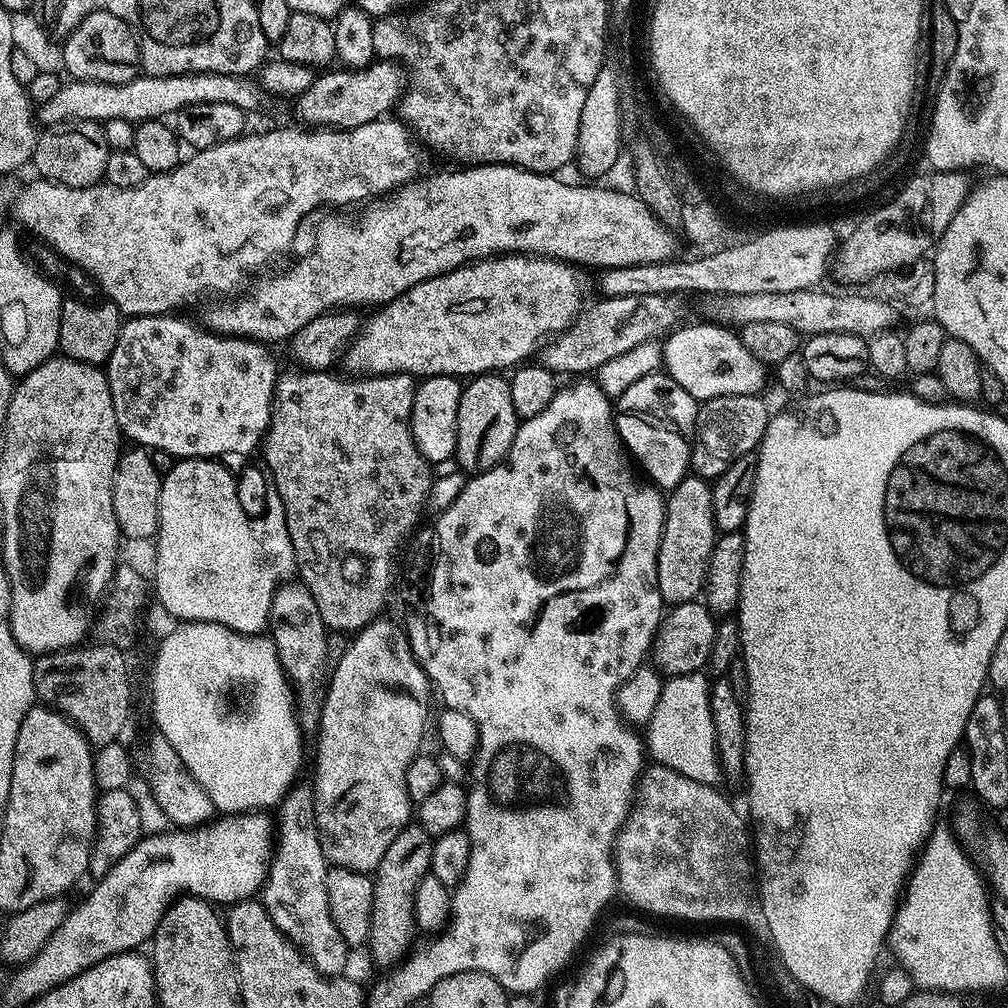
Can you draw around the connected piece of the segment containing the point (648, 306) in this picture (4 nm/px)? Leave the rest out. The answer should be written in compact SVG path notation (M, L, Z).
M642 294L641 296L600 298L593 308L592 305L587 307L577 317L575 324L555 337L543 349L545 352L542 363L544 367L557 374L595 373L597 368L610 362L610 358L618 358L618 354L626 354L626 350L634 350L634 346L642 346L642 342L647 340L659 341L665 334L673 331L681 323L680 315L688 308L684 300L687 299L680 294L671 296Z

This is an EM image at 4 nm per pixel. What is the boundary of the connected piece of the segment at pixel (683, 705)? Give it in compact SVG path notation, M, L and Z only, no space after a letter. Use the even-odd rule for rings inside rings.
M703 671L670 676L664 680L662 694L658 694L658 706L654 706L654 714L646 725L646 752L655 763L672 768L678 774L686 778L694 778L694 782L702 782L713 786L719 785L722 765L720 757L716 754L716 735L714 734L714 722L708 705L709 677L704 677Z

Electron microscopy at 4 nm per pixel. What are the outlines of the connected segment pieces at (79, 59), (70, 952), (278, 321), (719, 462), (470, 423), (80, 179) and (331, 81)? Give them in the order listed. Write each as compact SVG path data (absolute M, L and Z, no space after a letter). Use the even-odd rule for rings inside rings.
M92 12L71 32L63 37L64 68L71 79L89 80L90 82L106 82L121 84L130 82L141 75L140 43L136 41L136 33L122 18L109 12Z
M263 811L250 812L247 814L224 814L219 818L213 819L211 823L207 825L201 825L199 828L192 828L189 830L168 830L172 832L160 832L157 836L145 835L125 854L125 856L122 857L122 859L119 860L118 863L112 866L112 869L109 870L106 875L99 877L99 879L95 881L96 885L93 886L92 893L90 893L88 898L82 901L77 908L75 905L75 908L69 911L59 931L49 938L41 952L33 957L28 963L19 965L19 967L11 973L6 995L16 1004L24 1004L24 1006L31 1005L36 997L45 996L50 989L57 988L59 984L65 984L67 980L74 978L78 974L82 974L90 966L94 966L98 962L105 960L107 956L139 949L141 947L139 944L147 945L149 941L151 941L153 934L155 934L157 926L160 925L160 919L164 916L164 911L168 909L168 905L171 904L173 900L185 894L189 896L198 896L201 900L207 900L216 906L221 906L220 904L224 904L223 906L231 906L237 904L240 900L253 899L253 897L263 889L264 880L268 876L268 861L272 859L272 849L274 847L274 824L269 817L267 820L264 816L267 815L265 815Z
M477 163L475 166L468 166L468 169L465 172L444 172L441 176L432 176L429 180L420 180L417 179L415 182L409 182L403 185L403 188L394 195L391 195L387 200L389 200L388 204L380 204L384 202L376 202L373 203L371 206L373 208L368 208L364 212L364 217L361 218L357 224L328 224L325 226L324 229L320 232L320 241L316 244L316 252L312 252L309 254L305 260L300 260L297 262L296 265L292 268L292 276L276 276L273 280L268 280L265 284L260 285L246 300L240 301L238 304L234 305L233 308L220 308L217 310L216 313L212 316L212 324L210 323L211 331L219 332L221 336L243 336L249 340L259 340L262 344L267 344L269 346L276 346L276 343L279 340L284 340L284 342L291 341L292 335L296 333L298 330L302 330L302 326L306 326L310 323L314 318L318 318L324 312L330 312L337 308L343 308L345 306L360 306L356 304L376 304L374 306L383 306L388 304L394 298L398 298L401 296L406 290L410 290L414 286L418 286L418 282L426 282L430 278L434 278L435 276L441 276L442 274L446 274L447 272L453 272L456 268L465 267L477 260L486 260L489 258L495 258L498 256L503 256L505 254L527 254L530 256L547 256L554 260L563 260L565 264L571 264L573 266L583 266L585 269L588 268L600 268L599 270L607 270L609 268L625 268L626 266L642 266L643 264L667 264L669 261L673 259L677 255L676 252L676 236L671 227L669 225L662 223L652 212L650 209L647 208L646 205L639 199L639 197L633 194L631 191L628 192L615 192L612 188L579 188L576 184L567 184L564 180L556 180L560 179L557 178L555 175L552 174L545 174L542 172L530 172L527 171L515 164L482 164Z
M730 394L706 400L700 404L696 415L696 430L692 438L691 471L712 482L735 460L755 453L760 439L766 434L770 411L756 394Z
M500 374L471 377L463 385L458 402L458 442L455 461L465 473L485 472L499 464L512 449L518 417L510 398L510 386Z
M71 120L45 127L36 137L31 163L36 164L37 177L71 188L88 188L104 180L108 143L103 127L94 120Z
M387 58L377 59L366 68L349 68L340 72L324 70L316 81L295 101L305 125L330 128L357 128L387 117L399 105L409 86L410 76L404 64Z

